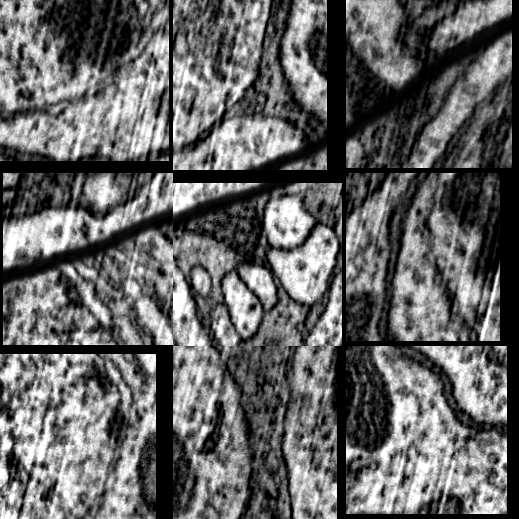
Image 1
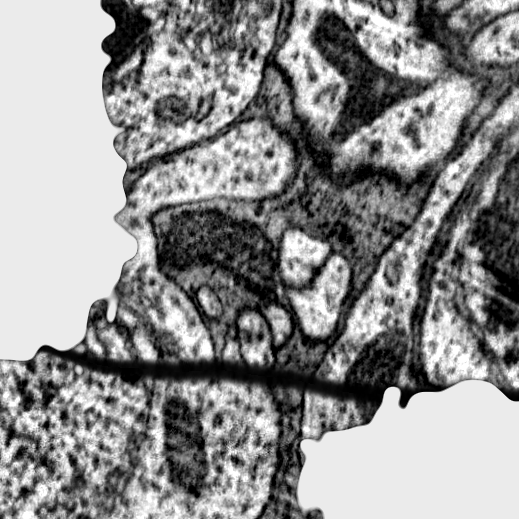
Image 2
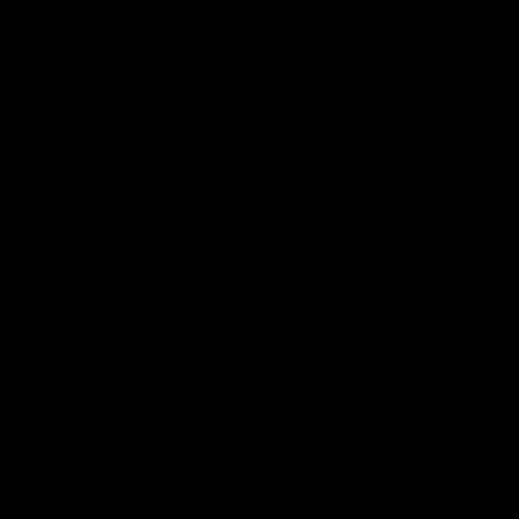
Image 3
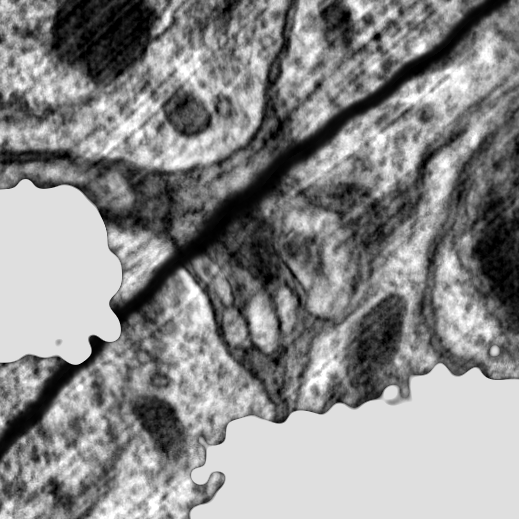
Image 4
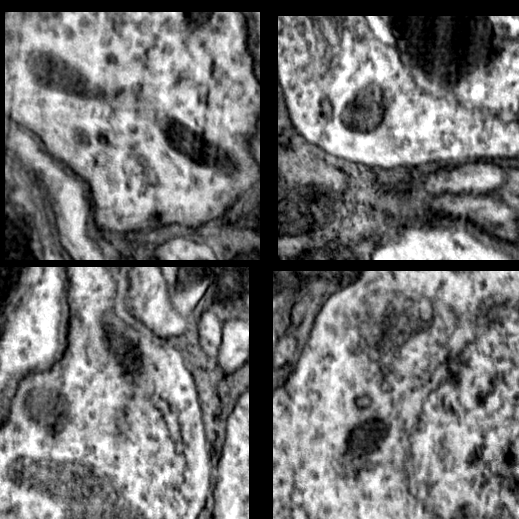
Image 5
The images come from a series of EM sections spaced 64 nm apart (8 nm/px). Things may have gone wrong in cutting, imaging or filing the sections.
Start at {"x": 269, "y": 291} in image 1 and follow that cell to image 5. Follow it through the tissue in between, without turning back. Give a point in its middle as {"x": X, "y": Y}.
{"x": 208, "y": 328}

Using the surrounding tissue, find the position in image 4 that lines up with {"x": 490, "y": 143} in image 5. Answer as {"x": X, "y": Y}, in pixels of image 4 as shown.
{"x": 55, "y": 137}

